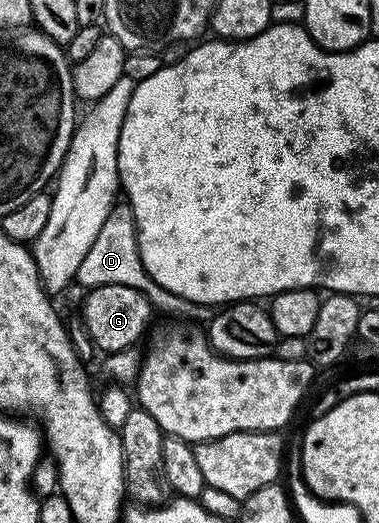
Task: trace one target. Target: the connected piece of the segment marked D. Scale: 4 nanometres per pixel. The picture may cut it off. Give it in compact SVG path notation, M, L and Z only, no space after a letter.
M118 202L113 206L112 212L107 216L106 223L103 224L102 231L96 236L90 251L86 256L83 256L75 280L79 286L81 284L87 290L102 287L103 284L122 284L129 288L135 288L136 291L143 292L149 298L154 311L189 320L191 322L188 323L191 324L208 324L215 318L218 311L217 306L203 305L187 300L186 297L178 296L175 292L168 291L167 288L163 288L161 284L156 284L155 280L152 280L150 274L143 268L137 242L134 212L127 202Z

